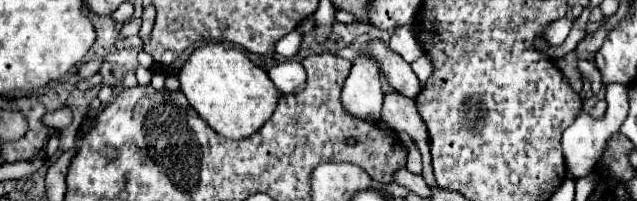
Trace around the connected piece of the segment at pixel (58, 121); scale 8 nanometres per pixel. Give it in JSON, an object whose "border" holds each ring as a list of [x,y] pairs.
{"border":[[[68,106],[61,107],[61,109],[53,111],[53,113],[47,113],[43,117],[43,125],[45,127],[53,127],[53,129],[63,129],[71,121],[73,121],[73,115],[71,115],[71,109]]]}

